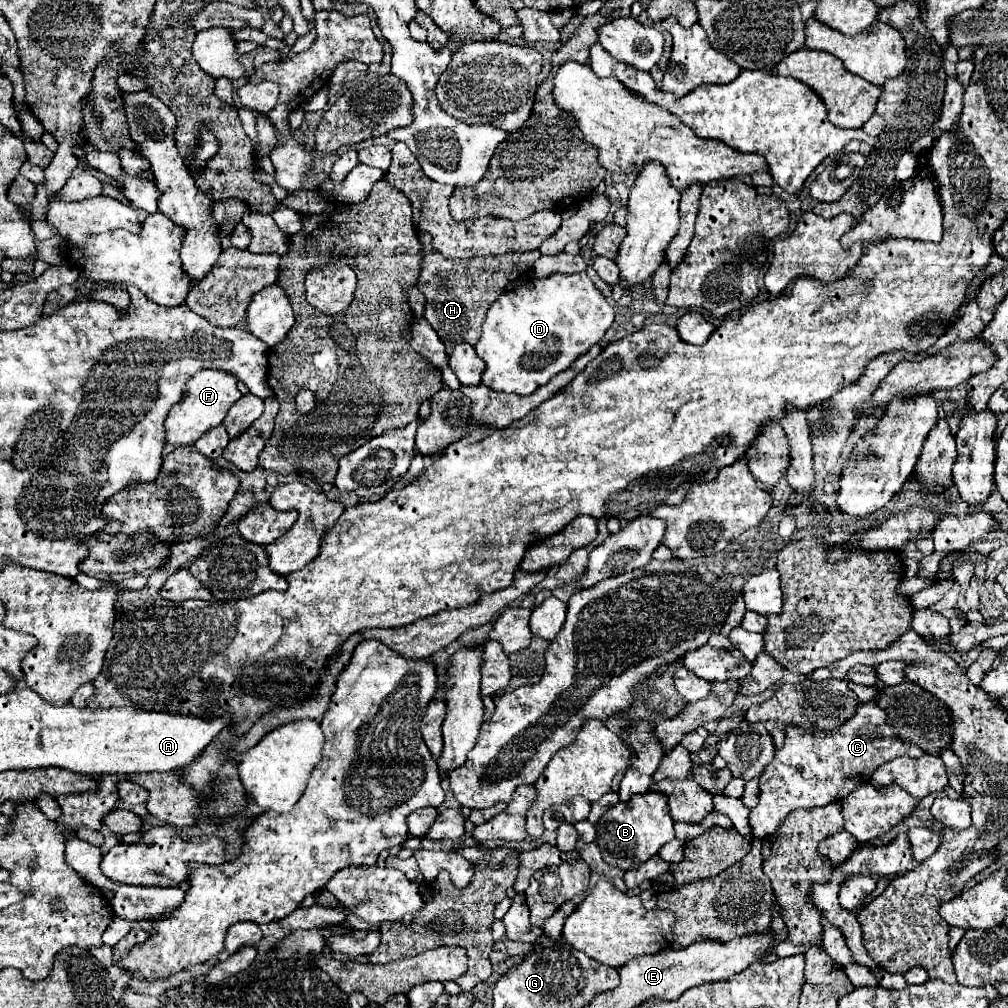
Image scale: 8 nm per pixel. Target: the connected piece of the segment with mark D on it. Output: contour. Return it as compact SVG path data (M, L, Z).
M586 272L552 274L548 278L538 280L538 284L524 284L512 292L504 292L488 308L486 322L482 324L482 336L474 346L474 350L486 364L482 372L482 384L492 390L528 396L536 388L546 384L550 378L554 378L558 372L566 370L578 356L586 354L592 344L600 342L612 322L614 308L586 276Z

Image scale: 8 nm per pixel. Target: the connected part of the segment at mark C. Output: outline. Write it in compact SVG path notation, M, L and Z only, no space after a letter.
M860 704L856 708L854 716L844 722L836 732L804 732L804 728L796 728L796 724L790 724L784 728L786 738L782 748L776 750L776 756L772 764L764 770L764 776L760 776L760 802L756 808L750 810L750 826L756 838L770 836L782 820L788 816L788 812L798 808L814 808L814 806L826 806L830 802L844 800L850 792L860 788L860 784L868 784L872 774L888 760L894 760L898 756L912 756L912 744L900 742L898 731L888 724L888 717L884 710L876 708L876 704Z

